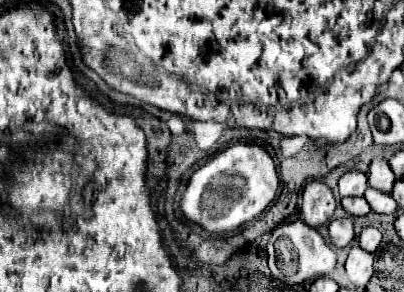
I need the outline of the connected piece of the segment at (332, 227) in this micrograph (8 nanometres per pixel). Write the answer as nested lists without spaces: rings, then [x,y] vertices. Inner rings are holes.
[[[343,218],[343,220],[333,220],[329,224],[329,236],[331,236],[331,242],[333,246],[337,248],[343,248],[343,246],[349,246],[355,232],[353,232],[353,220],[351,218]]]

